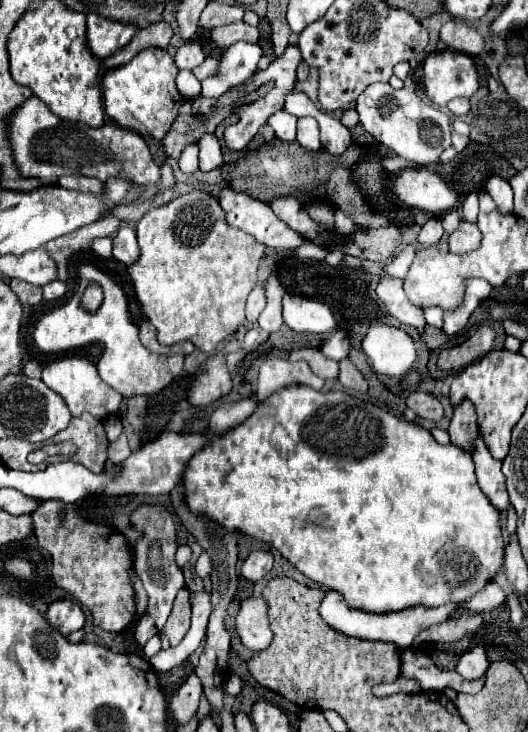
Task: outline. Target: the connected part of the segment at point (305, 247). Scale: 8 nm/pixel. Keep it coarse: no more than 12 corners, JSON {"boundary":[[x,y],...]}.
{"boundary":[[303,242],[295,254],[299,258],[323,260],[327,250],[313,242]]}

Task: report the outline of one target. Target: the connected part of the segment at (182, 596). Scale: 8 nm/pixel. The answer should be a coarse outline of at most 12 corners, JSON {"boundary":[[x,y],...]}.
{"boundary":[[179,590],[173,612],[159,634],[163,648],[177,646],[187,634],[191,606]]}

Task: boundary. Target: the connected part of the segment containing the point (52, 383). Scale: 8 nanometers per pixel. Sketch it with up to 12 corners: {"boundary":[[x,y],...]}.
{"boundary":[[79,356],[43,370],[73,416],[105,418],[123,396]]}

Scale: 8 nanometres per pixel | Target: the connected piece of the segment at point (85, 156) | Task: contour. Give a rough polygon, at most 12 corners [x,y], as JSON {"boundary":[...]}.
{"boundary":[[29,98],[7,136],[27,178],[129,178],[161,170],[115,122],[91,128]]}

